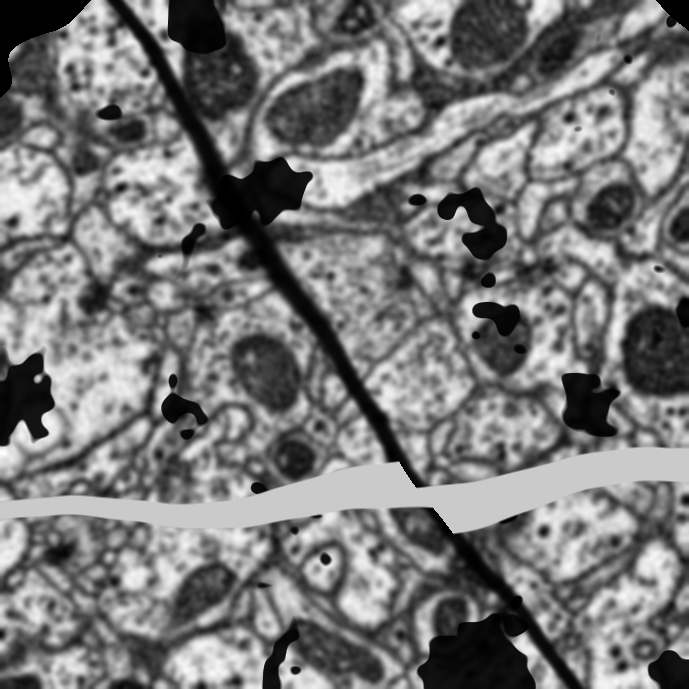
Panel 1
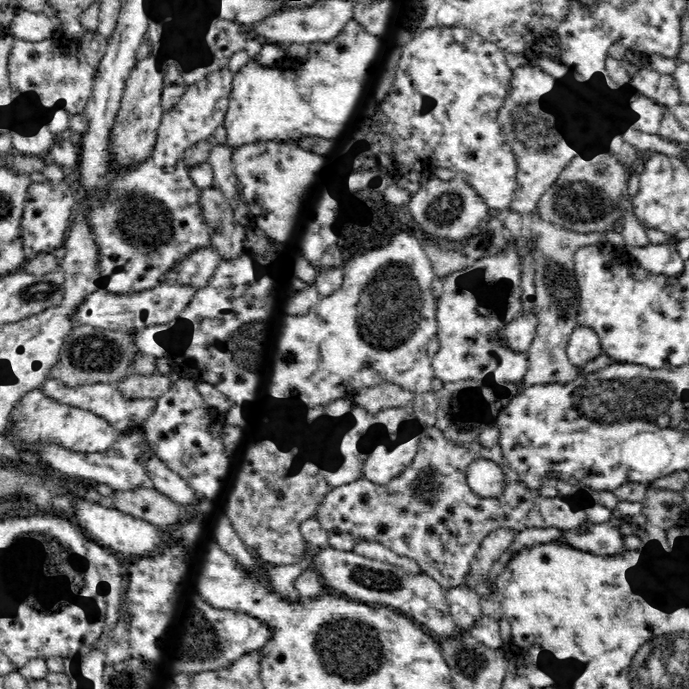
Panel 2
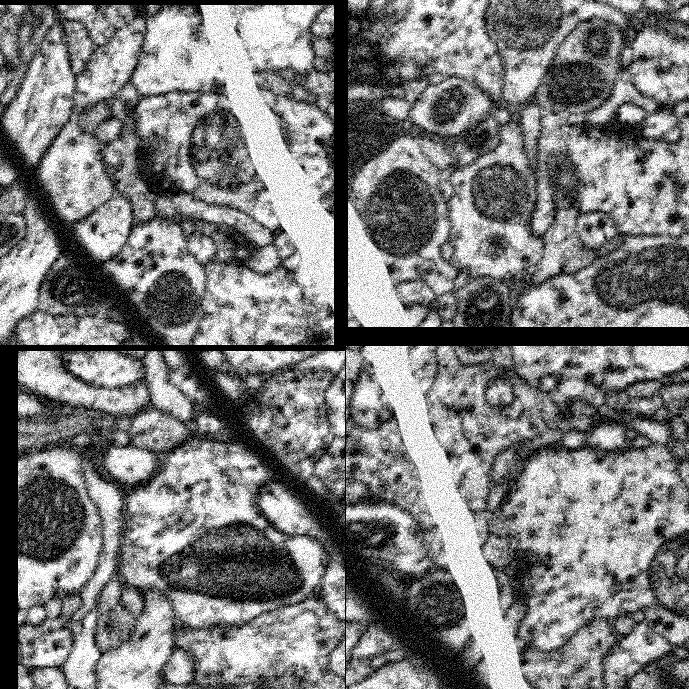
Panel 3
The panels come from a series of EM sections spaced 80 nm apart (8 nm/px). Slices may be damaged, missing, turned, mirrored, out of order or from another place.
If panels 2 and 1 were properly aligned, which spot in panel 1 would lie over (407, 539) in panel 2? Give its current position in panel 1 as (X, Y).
(253, 316)

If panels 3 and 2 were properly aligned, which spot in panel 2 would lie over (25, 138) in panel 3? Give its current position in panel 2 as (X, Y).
(113, 171)

